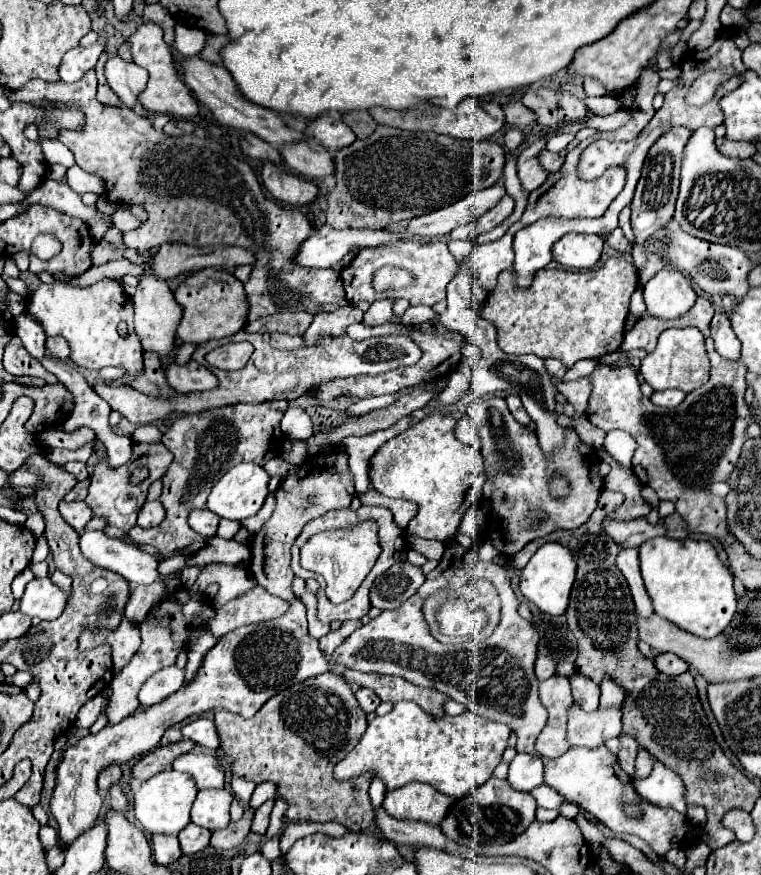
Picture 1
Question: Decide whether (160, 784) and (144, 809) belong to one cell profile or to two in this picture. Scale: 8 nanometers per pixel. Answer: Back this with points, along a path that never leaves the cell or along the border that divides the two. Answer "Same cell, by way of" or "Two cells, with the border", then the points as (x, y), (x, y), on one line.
Same cell, by way of (154, 796)

